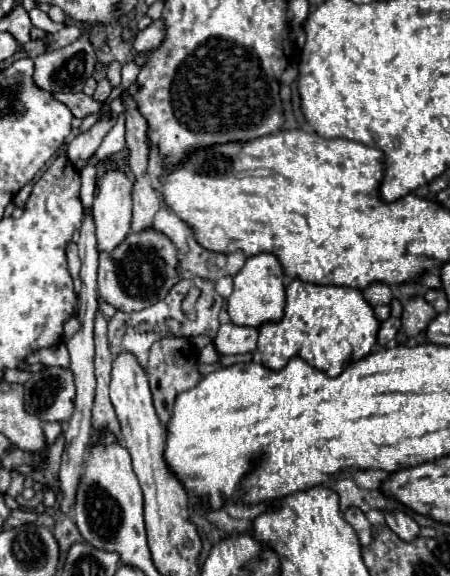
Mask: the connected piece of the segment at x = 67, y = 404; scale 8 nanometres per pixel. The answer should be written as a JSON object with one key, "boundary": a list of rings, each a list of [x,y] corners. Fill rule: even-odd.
{"boundary":[[[43,368],[25,382],[25,410],[43,422],[67,422],[73,398],[75,380],[69,368]]]}

